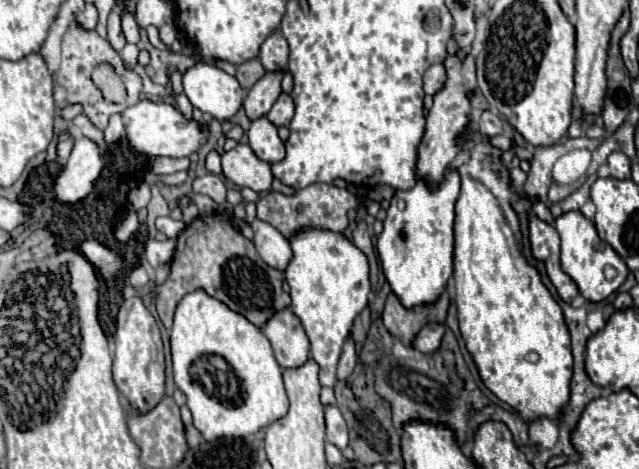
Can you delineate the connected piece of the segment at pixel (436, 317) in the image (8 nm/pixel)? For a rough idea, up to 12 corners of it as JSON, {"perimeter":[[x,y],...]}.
{"perimeter":[[388,296],[382,322],[390,336],[412,346],[430,322],[444,322],[448,296],[414,310]]}

